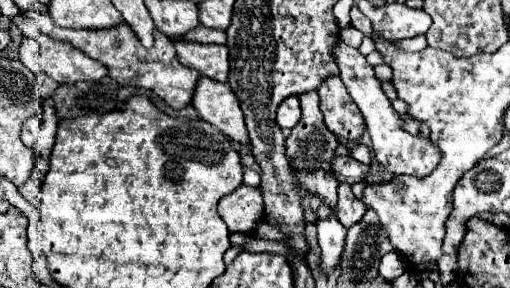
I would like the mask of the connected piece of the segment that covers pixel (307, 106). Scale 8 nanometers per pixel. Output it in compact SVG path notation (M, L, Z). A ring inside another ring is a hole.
M311 91L311 93L301 93L299 95L299 103L301 103L301 119L299 123L291 129L291 135L287 139L287 157L291 159L291 165L295 169L295 175L299 179L299 183L321 197L323 203L327 203L329 207L337 205L337 187L339 181L335 179L333 171L331 171L331 159L335 157L335 149L339 145L337 137L323 125L323 115L319 109L319 93Z

